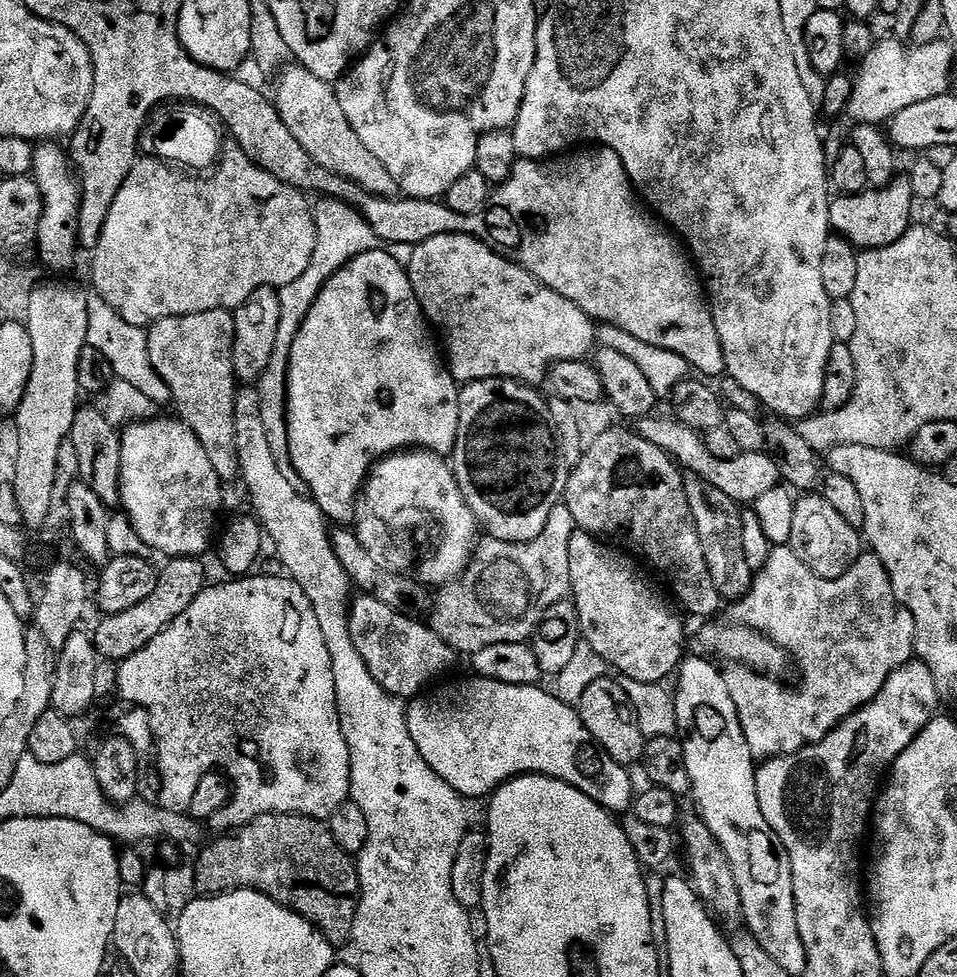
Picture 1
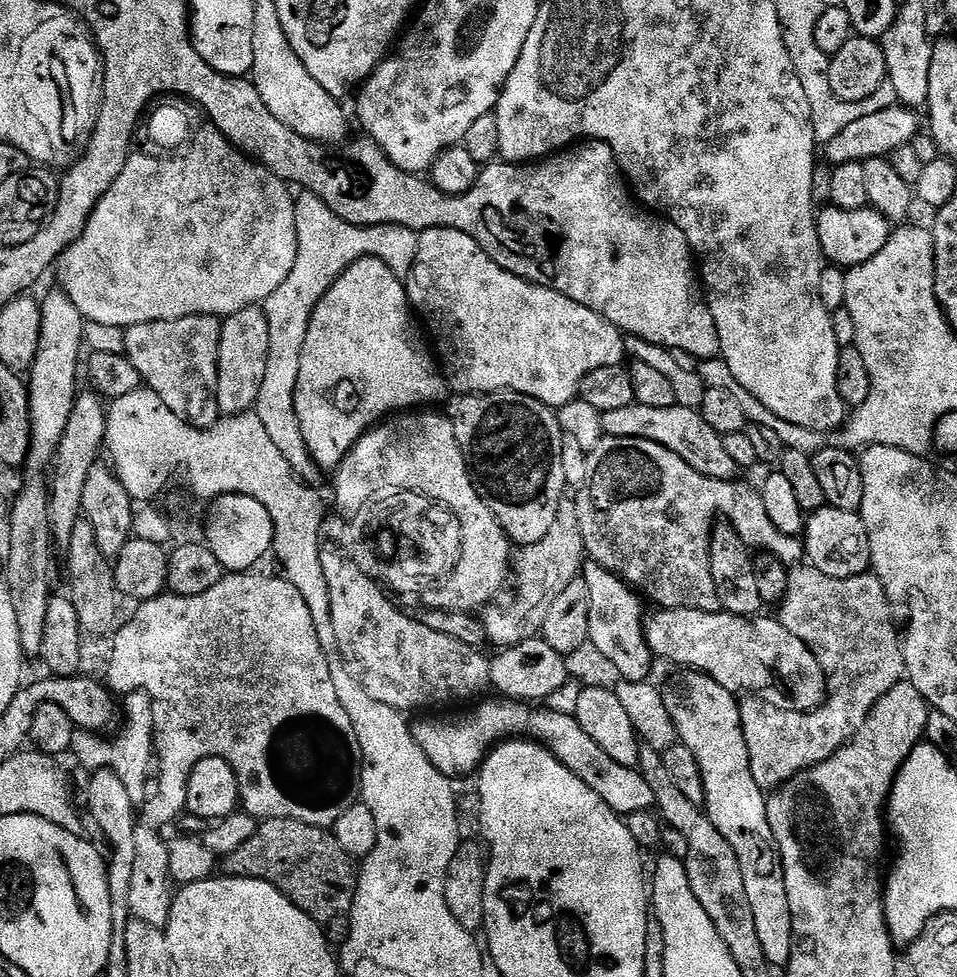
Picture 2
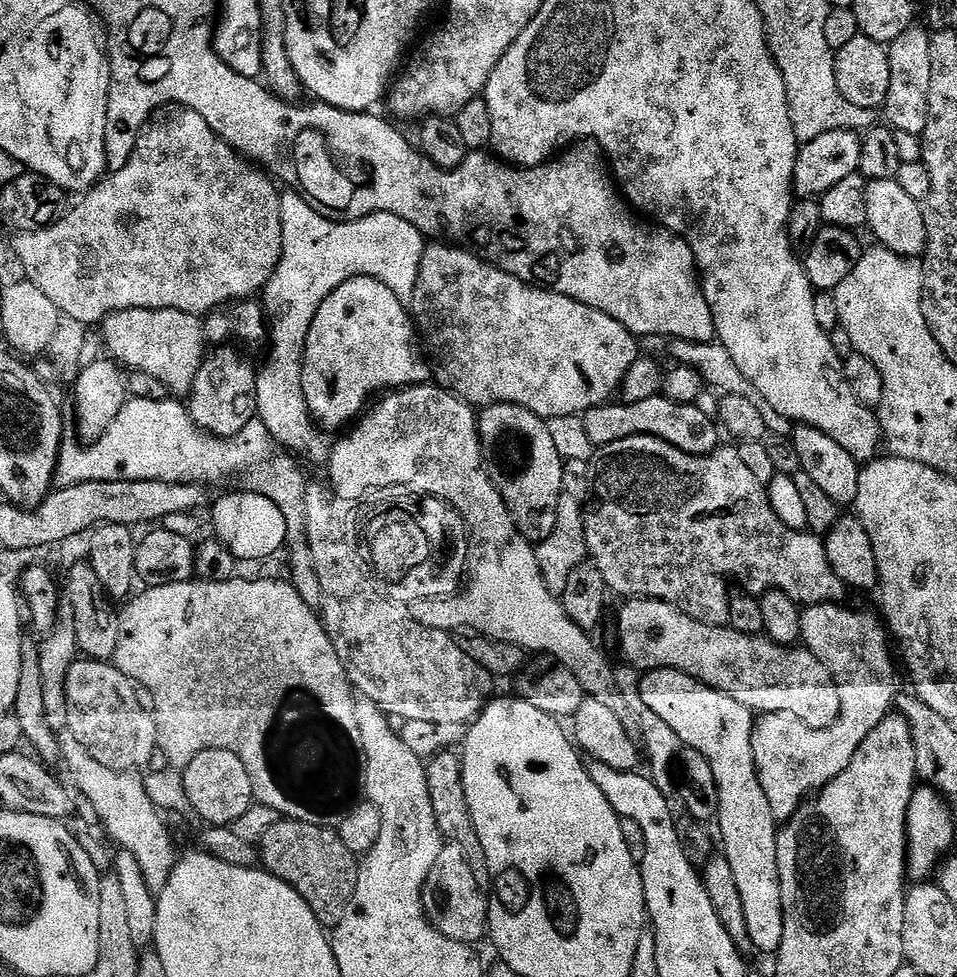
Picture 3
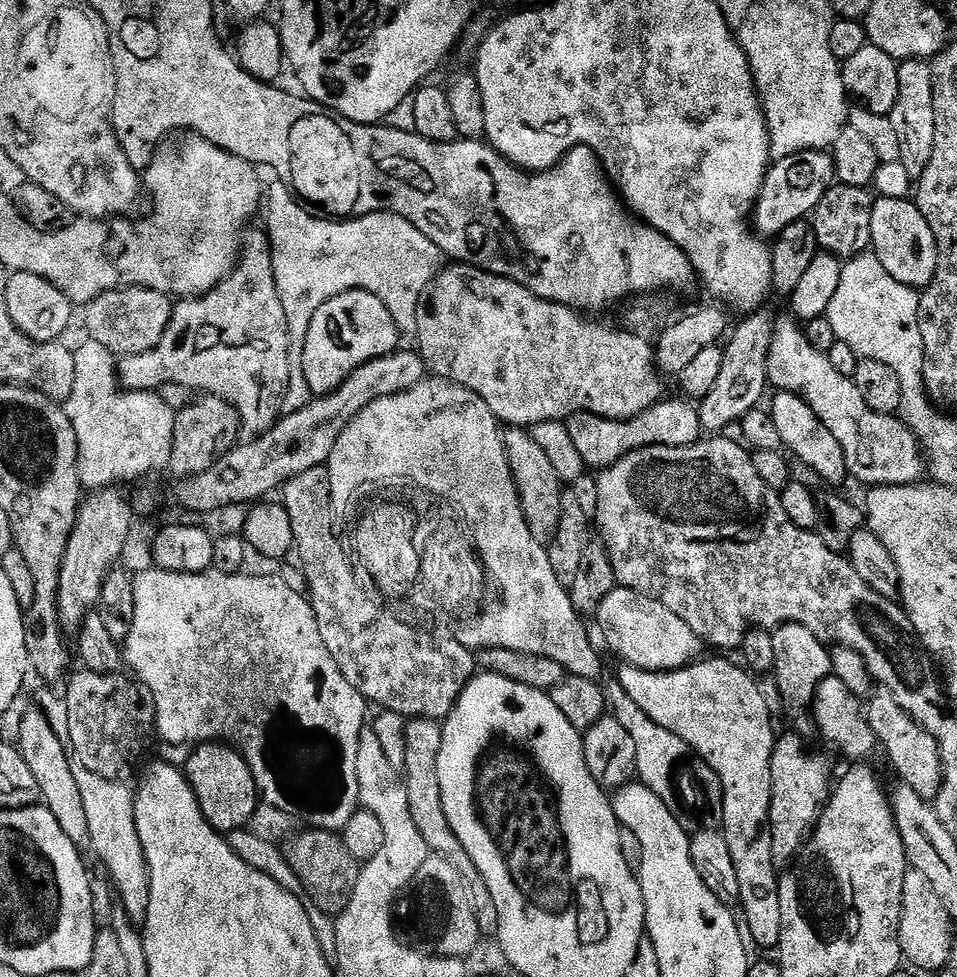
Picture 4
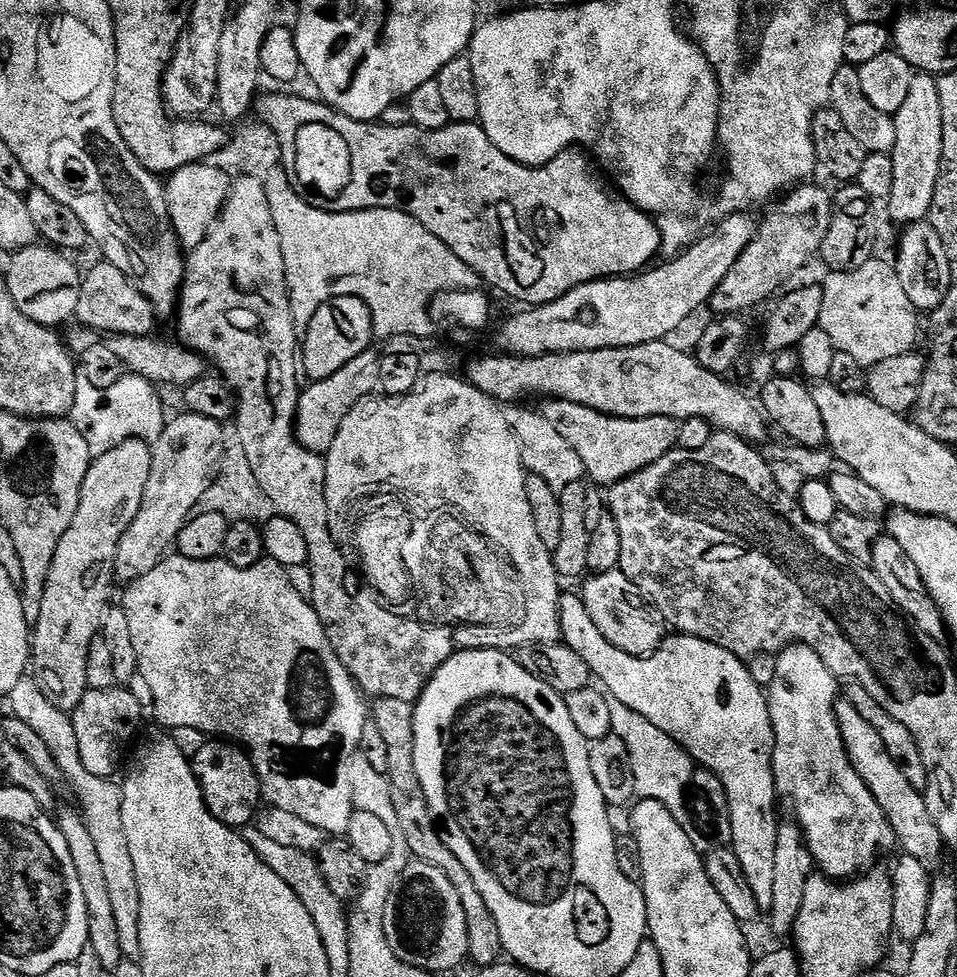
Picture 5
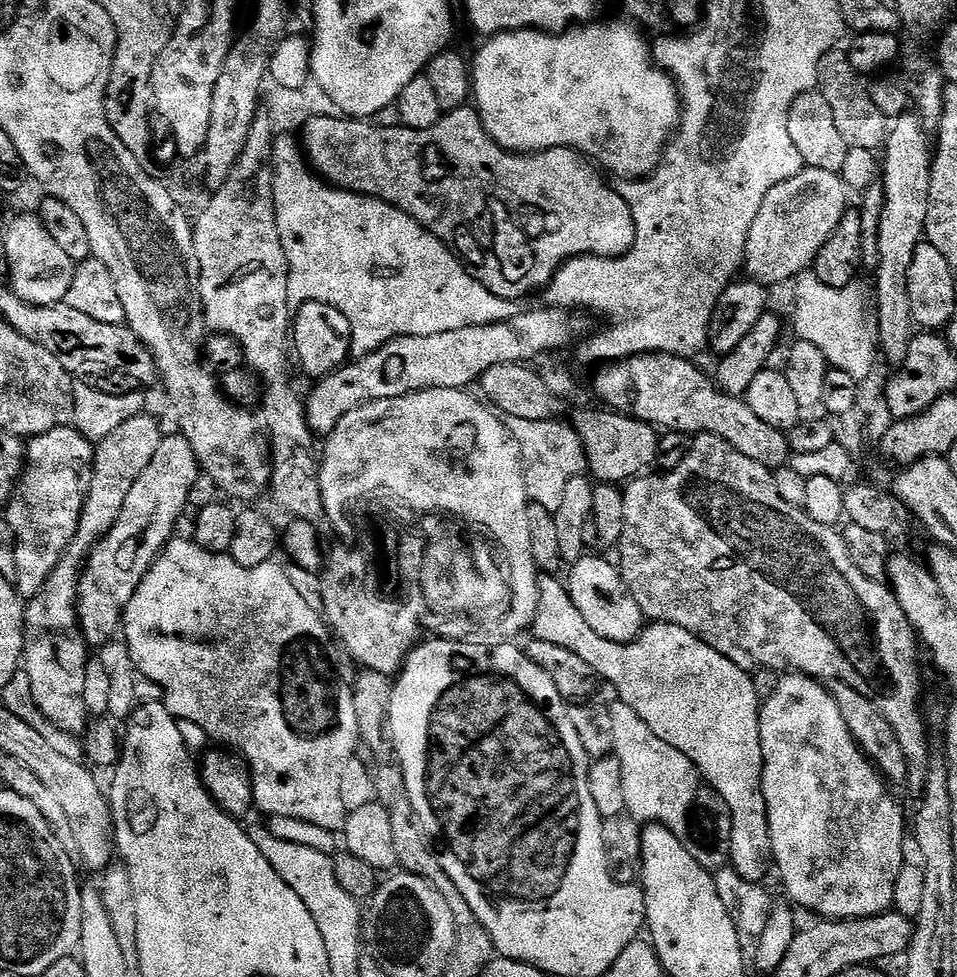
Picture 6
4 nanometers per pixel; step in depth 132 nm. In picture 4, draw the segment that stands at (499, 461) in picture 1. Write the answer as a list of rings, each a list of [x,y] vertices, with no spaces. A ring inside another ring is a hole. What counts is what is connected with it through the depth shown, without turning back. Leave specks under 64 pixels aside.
[[[508,426],[503,429],[503,434],[506,458],[516,483],[526,526],[530,526],[530,534],[534,534],[538,543],[547,546],[552,543],[554,534],[558,534],[562,481],[554,474],[550,458],[546,458],[546,454],[542,454],[539,446],[532,441],[531,431]]]

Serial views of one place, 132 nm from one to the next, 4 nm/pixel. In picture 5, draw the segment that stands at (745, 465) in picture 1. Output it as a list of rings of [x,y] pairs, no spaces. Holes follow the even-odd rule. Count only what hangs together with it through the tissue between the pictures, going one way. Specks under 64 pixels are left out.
[[[551,398],[545,399],[541,404],[544,405],[541,406],[539,415],[552,427],[552,429],[556,431],[556,433],[559,434],[561,438],[566,438],[566,442],[570,442],[570,446],[574,451],[576,451],[578,458],[582,458],[585,477],[587,477],[589,481],[592,479],[594,482],[592,484],[596,486],[611,486],[617,484],[619,480],[624,480],[630,474],[634,474],[638,470],[642,470],[646,466],[658,462],[658,458],[662,458],[667,454],[667,452],[671,452],[677,447],[680,424],[675,420],[666,418],[665,416],[655,416],[654,418],[622,418],[621,416],[607,416],[598,410],[590,410],[586,406],[578,406],[578,402],[570,402],[569,400],[553,400]]]

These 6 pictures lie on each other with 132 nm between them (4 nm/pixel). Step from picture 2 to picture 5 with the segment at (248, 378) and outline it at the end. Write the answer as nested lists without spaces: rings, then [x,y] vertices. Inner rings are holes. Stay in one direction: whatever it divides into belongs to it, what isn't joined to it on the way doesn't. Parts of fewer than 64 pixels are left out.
[[[189,411],[183,415],[173,420],[171,417],[151,445],[150,478],[146,482],[146,494],[142,494],[138,518],[130,522],[126,534],[122,534],[122,542],[118,542],[117,581],[131,582],[142,578],[142,574],[150,574],[150,570],[165,559],[166,553],[175,545],[176,535],[193,515],[196,504],[214,479],[220,460],[221,421]]]

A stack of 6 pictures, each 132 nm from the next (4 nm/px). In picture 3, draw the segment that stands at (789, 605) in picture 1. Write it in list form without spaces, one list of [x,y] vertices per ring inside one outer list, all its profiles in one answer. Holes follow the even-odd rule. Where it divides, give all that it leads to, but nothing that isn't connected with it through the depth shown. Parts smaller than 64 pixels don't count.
[[[844,602],[809,604],[800,613],[803,647],[819,656],[840,691],[842,706],[836,721],[825,728],[811,728],[785,712],[765,712],[752,726],[758,782],[778,822],[789,820],[805,800],[838,778],[850,766],[850,758],[858,754],[858,746],[862,746],[866,734],[894,708],[898,689],[896,668],[888,649],[890,633],[877,613],[876,617],[872,612],[846,605]]]

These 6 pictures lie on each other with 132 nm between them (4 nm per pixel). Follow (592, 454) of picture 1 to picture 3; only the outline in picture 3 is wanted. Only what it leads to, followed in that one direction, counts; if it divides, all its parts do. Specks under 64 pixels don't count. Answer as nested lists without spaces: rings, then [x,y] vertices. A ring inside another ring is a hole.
[[[631,436],[622,438],[622,442],[610,442],[604,448],[596,448],[594,459],[591,461],[591,470],[594,473],[591,499],[584,514],[586,546],[591,563],[596,564],[598,570],[602,570],[602,578],[606,582],[609,593],[617,592],[620,598],[661,600],[667,604],[673,604],[678,610],[682,610],[682,614],[686,614],[698,622],[721,626],[728,624],[730,614],[728,579],[731,576],[744,576],[745,582],[753,588],[749,588],[753,593],[763,594],[769,590],[784,592],[794,603],[801,606],[830,604],[845,599],[846,586],[840,581],[838,574],[834,574],[834,570],[826,558],[823,539],[811,531],[799,532],[785,526],[782,518],[778,518],[778,514],[774,514],[774,506],[770,506],[767,487],[762,482],[758,482],[758,478],[754,478],[753,472],[742,463],[739,451],[735,447],[721,446],[708,456],[695,456],[686,454],[653,436]]]

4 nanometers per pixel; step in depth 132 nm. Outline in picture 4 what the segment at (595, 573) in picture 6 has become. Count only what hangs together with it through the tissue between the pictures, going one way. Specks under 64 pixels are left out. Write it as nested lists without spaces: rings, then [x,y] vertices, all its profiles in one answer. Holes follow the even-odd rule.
[[[617,586],[613,592],[606,594],[606,598],[602,598],[594,613],[594,619],[604,635],[605,642],[608,643],[609,650],[614,655],[621,656],[624,664],[633,664],[634,667],[647,672],[673,672],[676,668],[685,668],[706,648],[704,641],[698,638],[698,634],[694,634],[694,630],[690,630],[690,626],[686,626],[686,622],[682,622],[682,618],[678,618],[678,614],[674,614],[674,610],[666,610],[662,602],[629,588]]]

